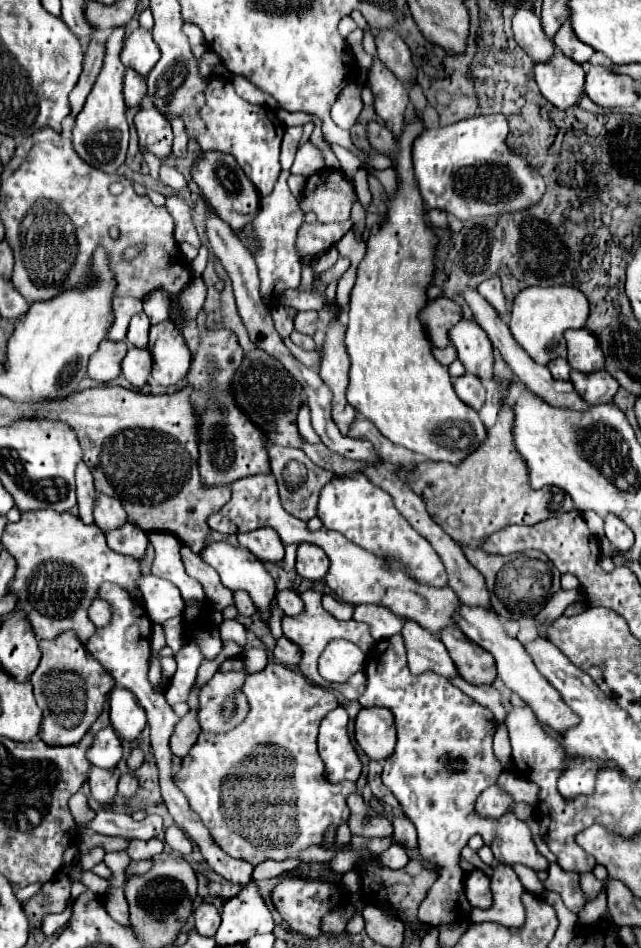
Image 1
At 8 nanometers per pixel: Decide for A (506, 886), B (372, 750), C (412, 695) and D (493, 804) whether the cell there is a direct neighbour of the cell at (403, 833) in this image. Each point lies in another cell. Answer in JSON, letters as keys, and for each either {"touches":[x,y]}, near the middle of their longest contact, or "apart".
{"A":"apart","B":"apart","C":{"touches":[414,825]},"D":"apart"}

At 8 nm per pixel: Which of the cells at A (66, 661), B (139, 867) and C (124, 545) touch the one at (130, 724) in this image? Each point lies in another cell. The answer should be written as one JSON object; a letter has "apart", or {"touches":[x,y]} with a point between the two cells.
{"A":{"touches":[110,692]},"B":"apart","C":"apart"}

